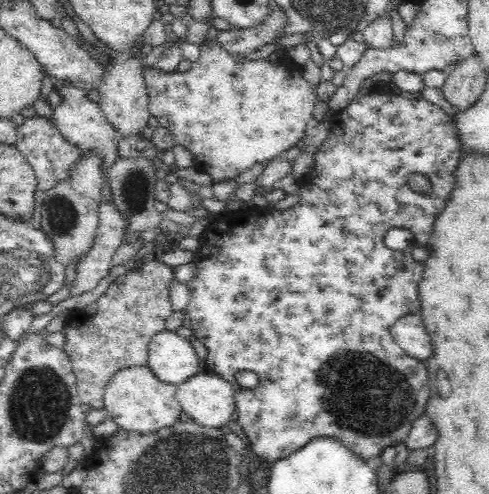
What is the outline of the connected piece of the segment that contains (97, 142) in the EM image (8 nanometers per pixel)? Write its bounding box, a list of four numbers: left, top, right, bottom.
[51,79,121,201]

